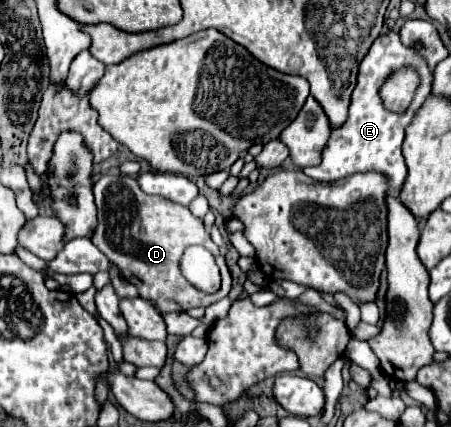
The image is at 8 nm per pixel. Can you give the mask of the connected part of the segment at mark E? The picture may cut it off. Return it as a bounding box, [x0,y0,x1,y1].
[302,31,432,191]

